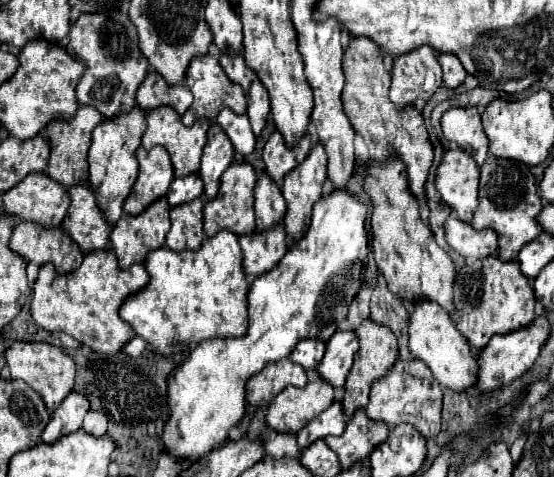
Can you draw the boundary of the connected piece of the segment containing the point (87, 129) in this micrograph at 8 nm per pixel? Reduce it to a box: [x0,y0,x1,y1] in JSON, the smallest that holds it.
[47,106,101,186]

